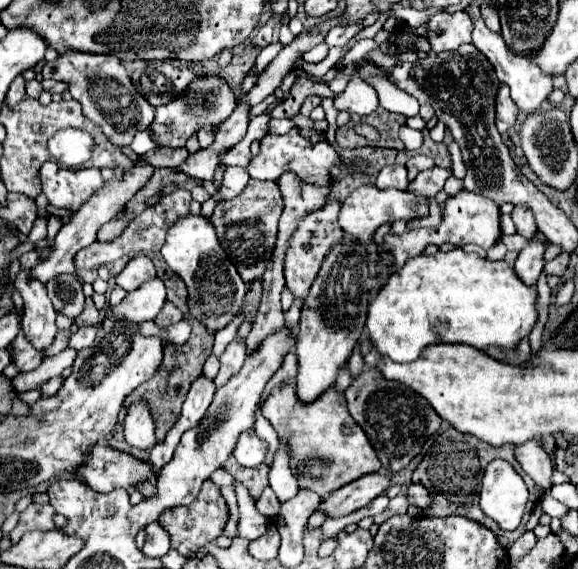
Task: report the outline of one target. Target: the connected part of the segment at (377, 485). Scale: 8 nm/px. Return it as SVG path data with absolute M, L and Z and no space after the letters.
M376 472L376 474L366 474L362 478L358 478L356 482L350 482L346 486L342 486L340 490L332 492L330 496L326 496L318 510L326 516L326 518L340 518L346 516L362 506L366 506L370 500L374 500L376 496L380 496L384 492L384 488L390 482L390 472Z

